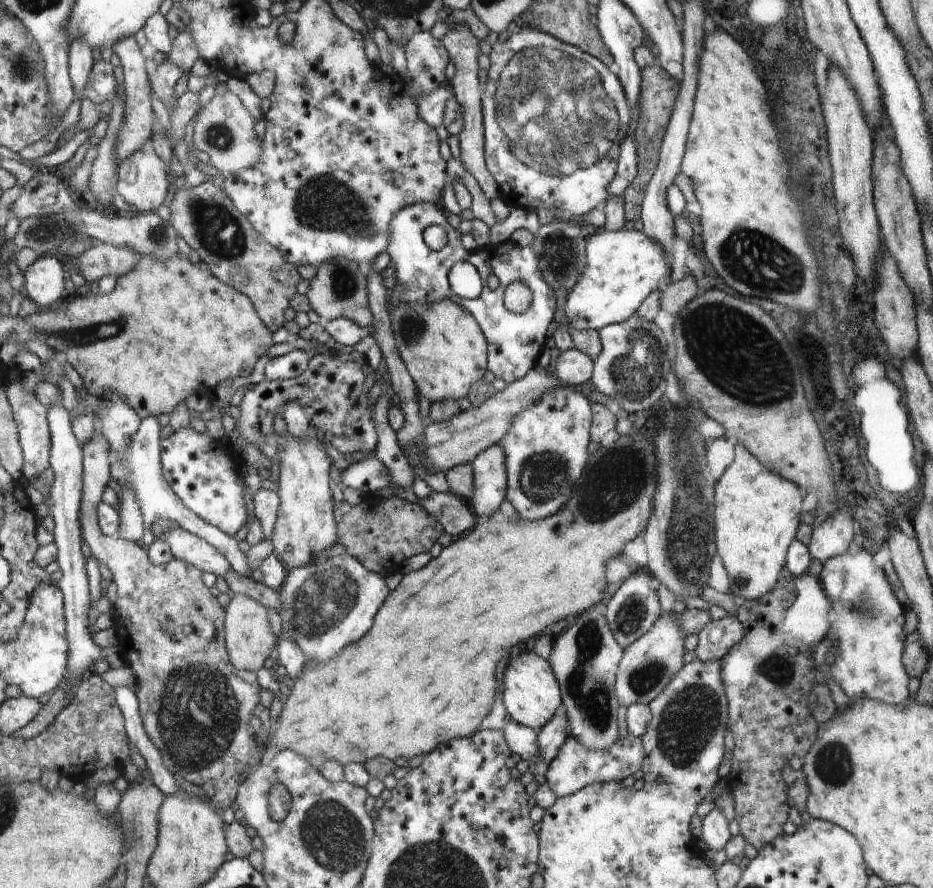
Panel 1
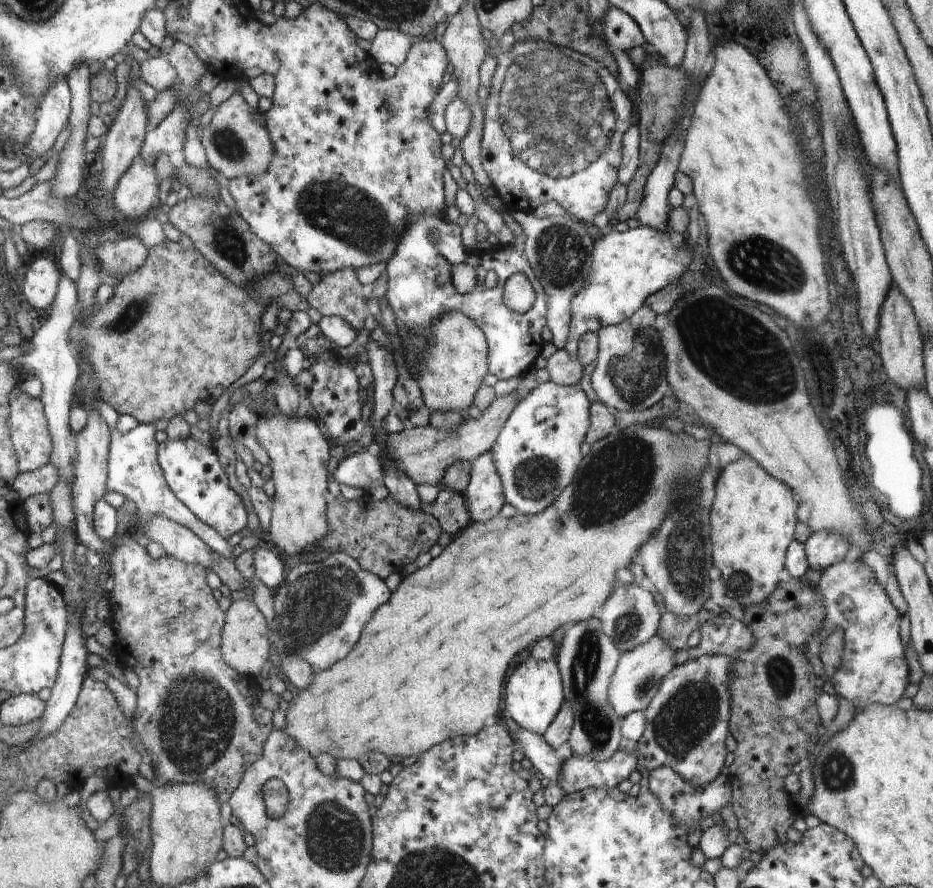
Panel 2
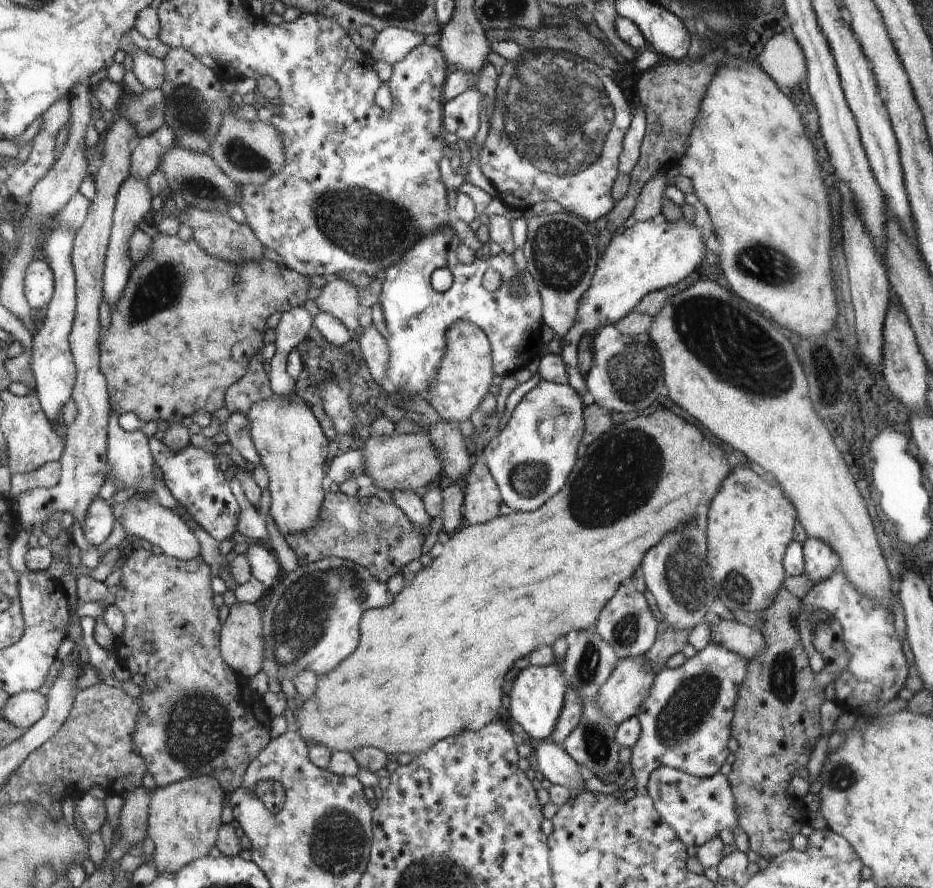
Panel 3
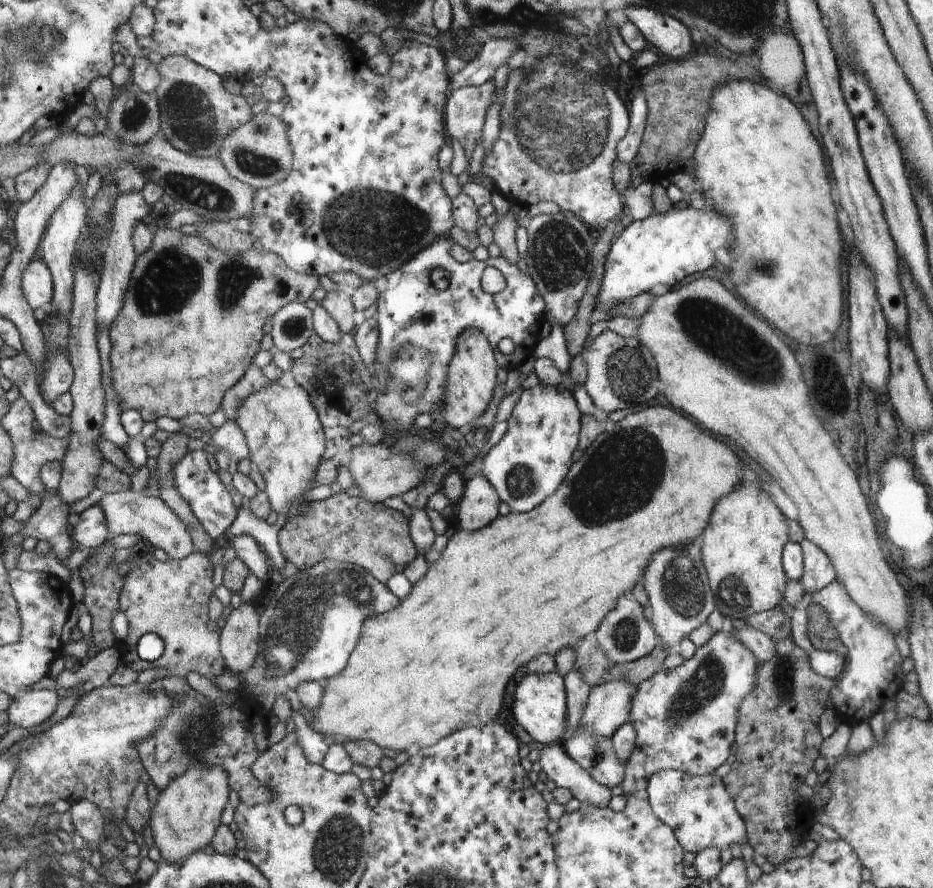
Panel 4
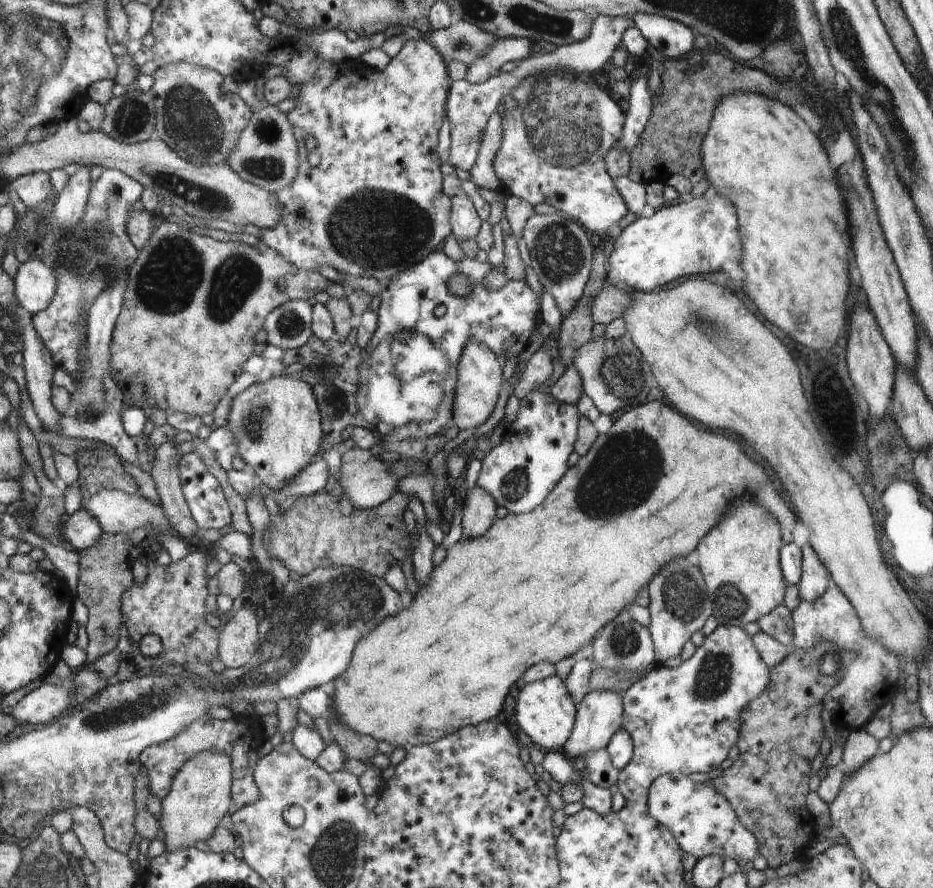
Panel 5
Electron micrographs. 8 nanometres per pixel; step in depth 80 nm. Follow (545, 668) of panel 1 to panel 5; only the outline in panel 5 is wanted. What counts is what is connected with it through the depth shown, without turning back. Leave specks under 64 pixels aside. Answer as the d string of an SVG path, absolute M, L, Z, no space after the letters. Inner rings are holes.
M554 674L546 680L538 680L538 682L524 686L518 696L514 712L518 725L537 747L542 747L545 752L558 752L562 751L571 739L571 733L575 728L578 716L578 706L572 699L567 684L562 682L557 674Z

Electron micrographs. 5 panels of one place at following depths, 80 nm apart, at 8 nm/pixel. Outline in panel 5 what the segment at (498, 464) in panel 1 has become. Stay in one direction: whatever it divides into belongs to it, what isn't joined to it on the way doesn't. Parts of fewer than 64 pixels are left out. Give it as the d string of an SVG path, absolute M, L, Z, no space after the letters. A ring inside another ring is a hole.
M470 488L463 503L461 539L482 538L496 524L497 508L495 499L484 488Z

